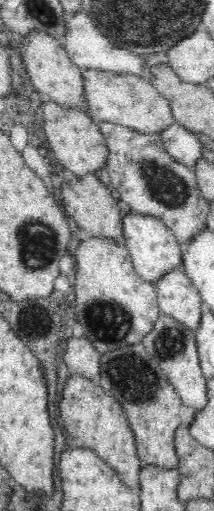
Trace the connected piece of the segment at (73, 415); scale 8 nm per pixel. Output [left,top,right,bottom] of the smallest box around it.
[59,379,143,490]

